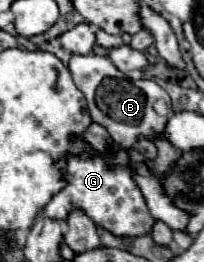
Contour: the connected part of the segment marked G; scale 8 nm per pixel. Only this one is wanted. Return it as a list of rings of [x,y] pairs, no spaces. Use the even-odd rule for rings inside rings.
[[[70,156],[66,168],[66,186],[52,196],[52,200],[44,206],[44,216],[64,220],[68,216],[68,210],[72,206],[82,208],[98,226],[104,226],[106,230],[112,230],[116,236],[132,236],[132,234],[150,234],[152,224],[156,222],[146,208],[144,196],[136,182],[132,180],[132,166],[110,166],[102,158],[82,160],[76,156]]]

